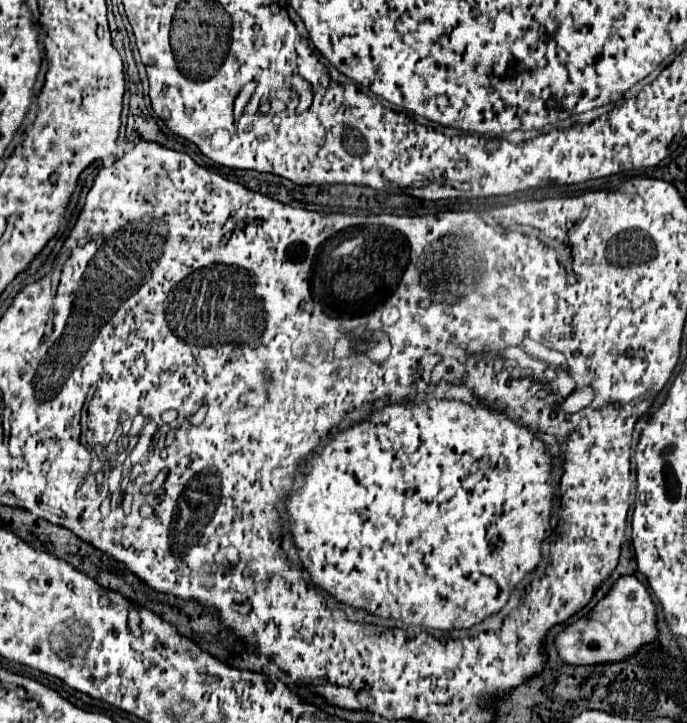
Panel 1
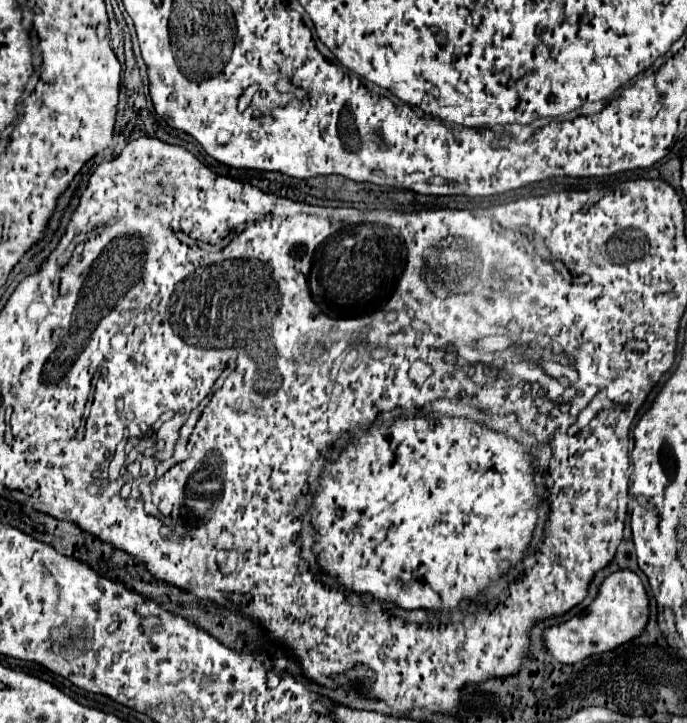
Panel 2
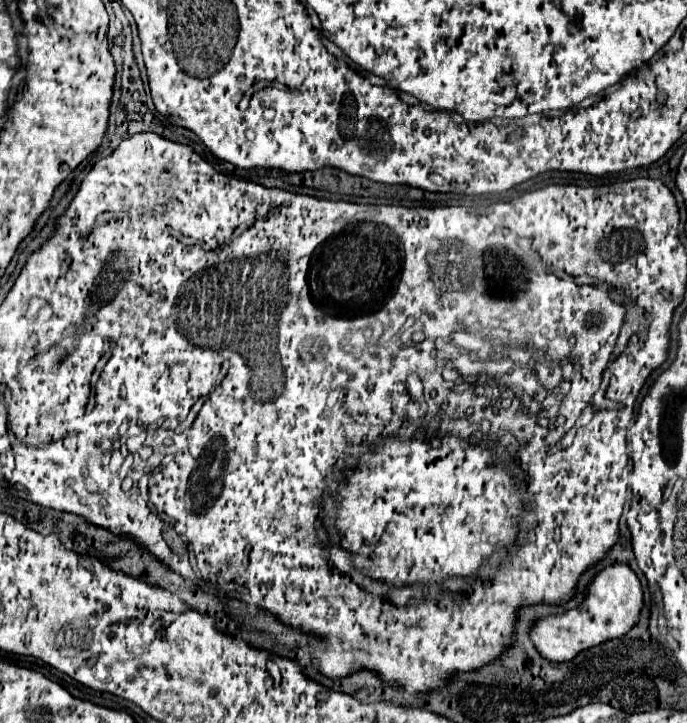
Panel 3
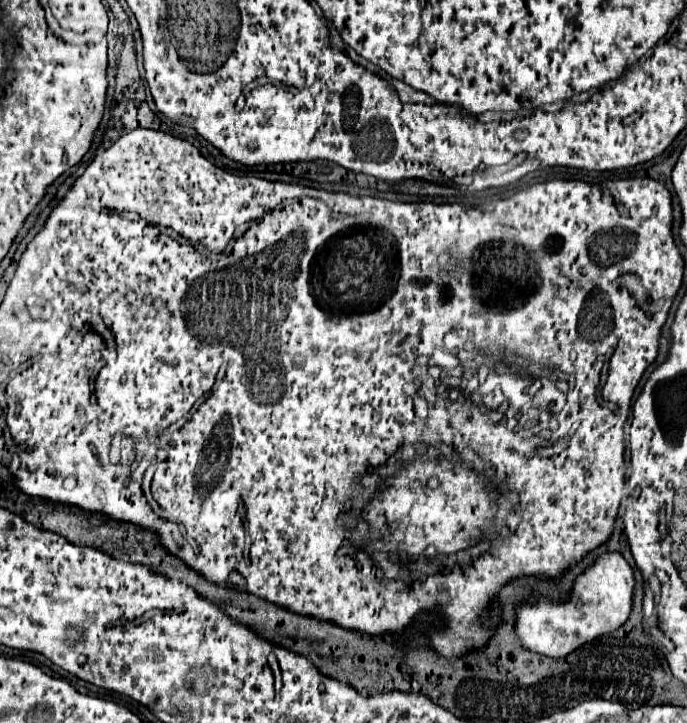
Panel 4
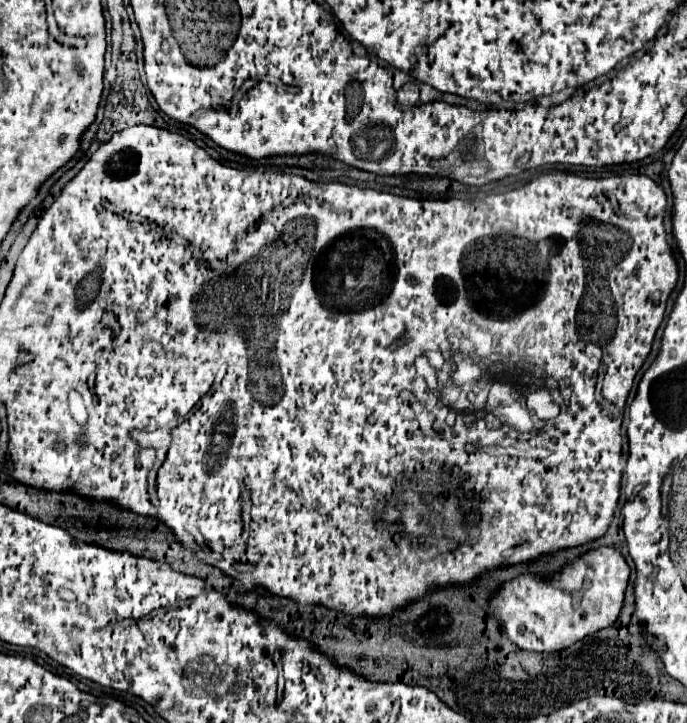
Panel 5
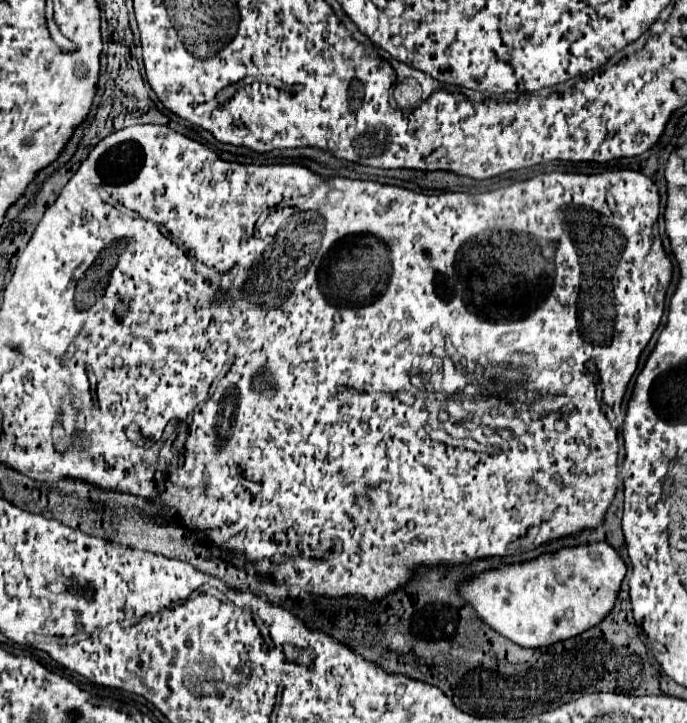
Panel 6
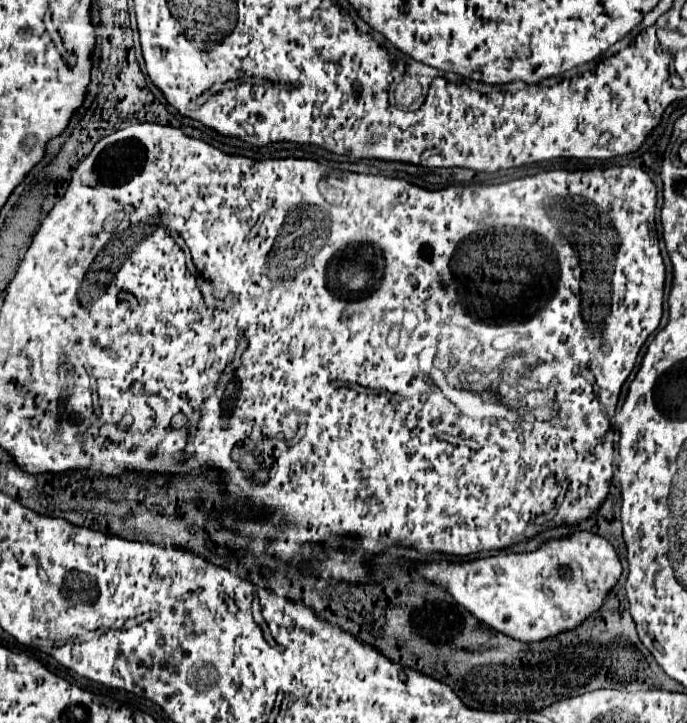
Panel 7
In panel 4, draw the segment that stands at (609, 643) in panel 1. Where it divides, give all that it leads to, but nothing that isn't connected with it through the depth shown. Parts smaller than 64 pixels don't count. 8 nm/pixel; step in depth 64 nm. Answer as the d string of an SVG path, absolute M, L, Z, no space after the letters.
M604 552L580 576L576 576L570 598L540 598L538 602L518 604L514 610L516 636L530 652L550 658L566 656L584 642L620 628L628 620L632 608L632 592L634 574L630 564L620 552Z

